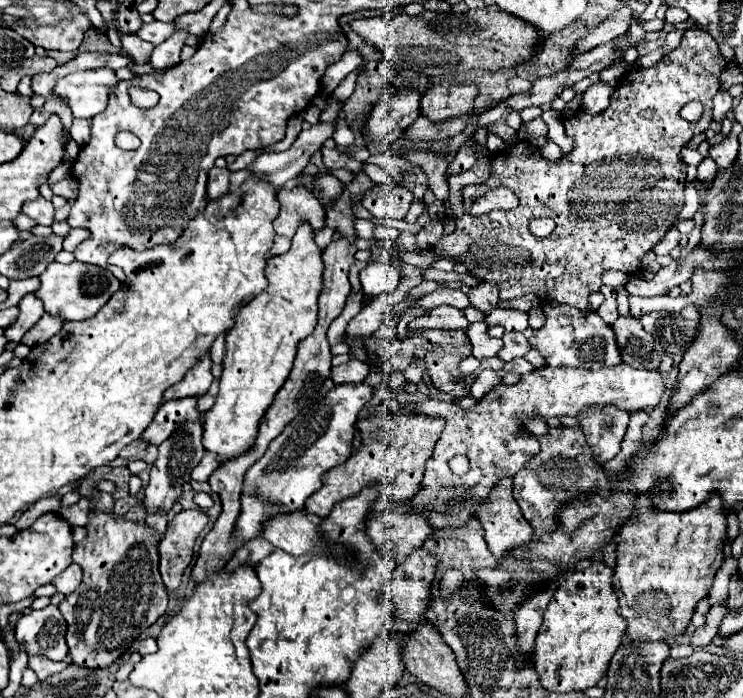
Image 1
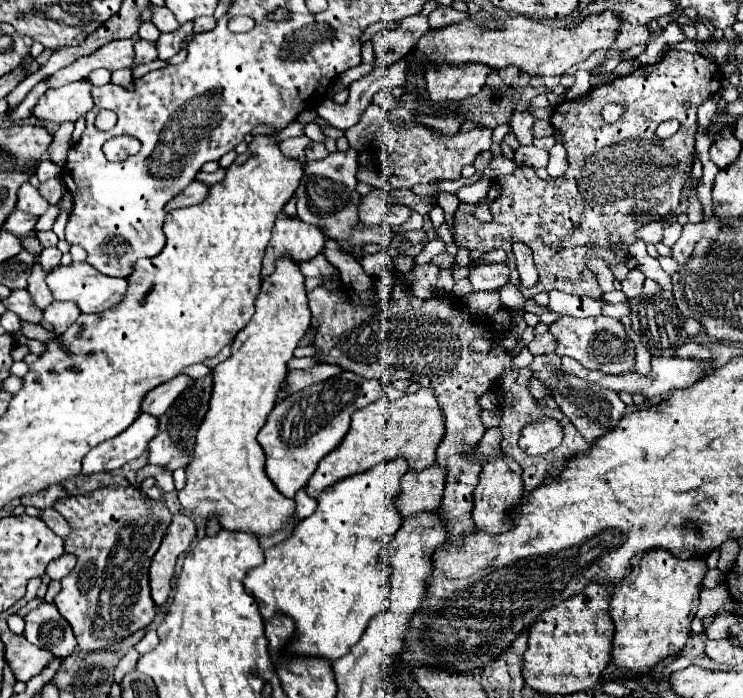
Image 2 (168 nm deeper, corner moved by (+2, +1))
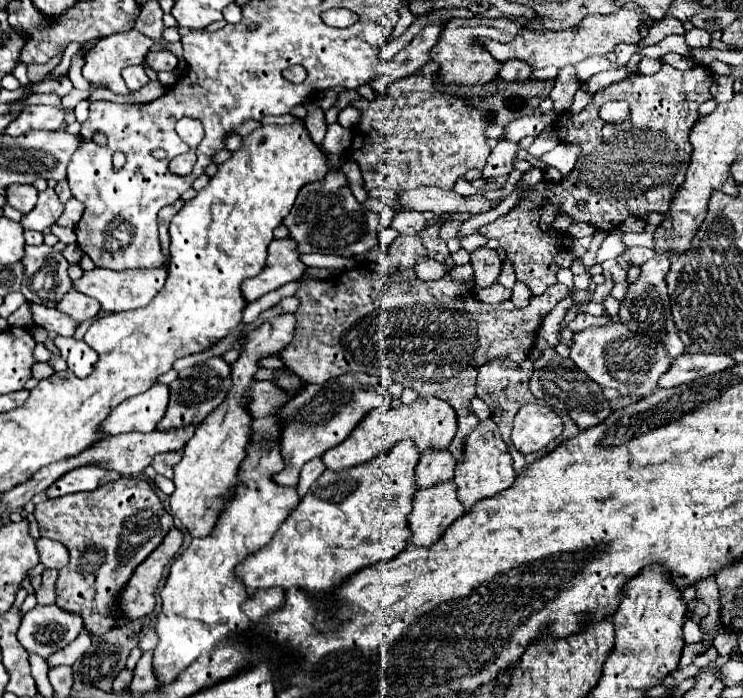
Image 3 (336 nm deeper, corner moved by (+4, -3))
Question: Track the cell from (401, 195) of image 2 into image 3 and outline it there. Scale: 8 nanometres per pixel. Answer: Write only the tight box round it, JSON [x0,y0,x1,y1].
[400,187,500,213]

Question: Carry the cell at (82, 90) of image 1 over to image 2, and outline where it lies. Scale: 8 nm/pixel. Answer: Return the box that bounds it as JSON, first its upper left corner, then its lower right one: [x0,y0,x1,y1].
[32,79,94,123]

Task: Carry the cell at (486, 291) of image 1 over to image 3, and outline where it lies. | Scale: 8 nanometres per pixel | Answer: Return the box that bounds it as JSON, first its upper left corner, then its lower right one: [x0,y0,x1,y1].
[470,247,502,287]

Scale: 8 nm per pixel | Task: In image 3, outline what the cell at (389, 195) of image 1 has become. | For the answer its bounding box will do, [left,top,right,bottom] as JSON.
[392,211,426,235]

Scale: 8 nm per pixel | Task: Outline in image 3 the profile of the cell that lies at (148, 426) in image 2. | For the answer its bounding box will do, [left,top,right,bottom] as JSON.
[46,465,106,497]

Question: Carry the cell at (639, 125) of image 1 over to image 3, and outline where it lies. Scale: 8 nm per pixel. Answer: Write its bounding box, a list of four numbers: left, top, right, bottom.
[478,65,714,295]

